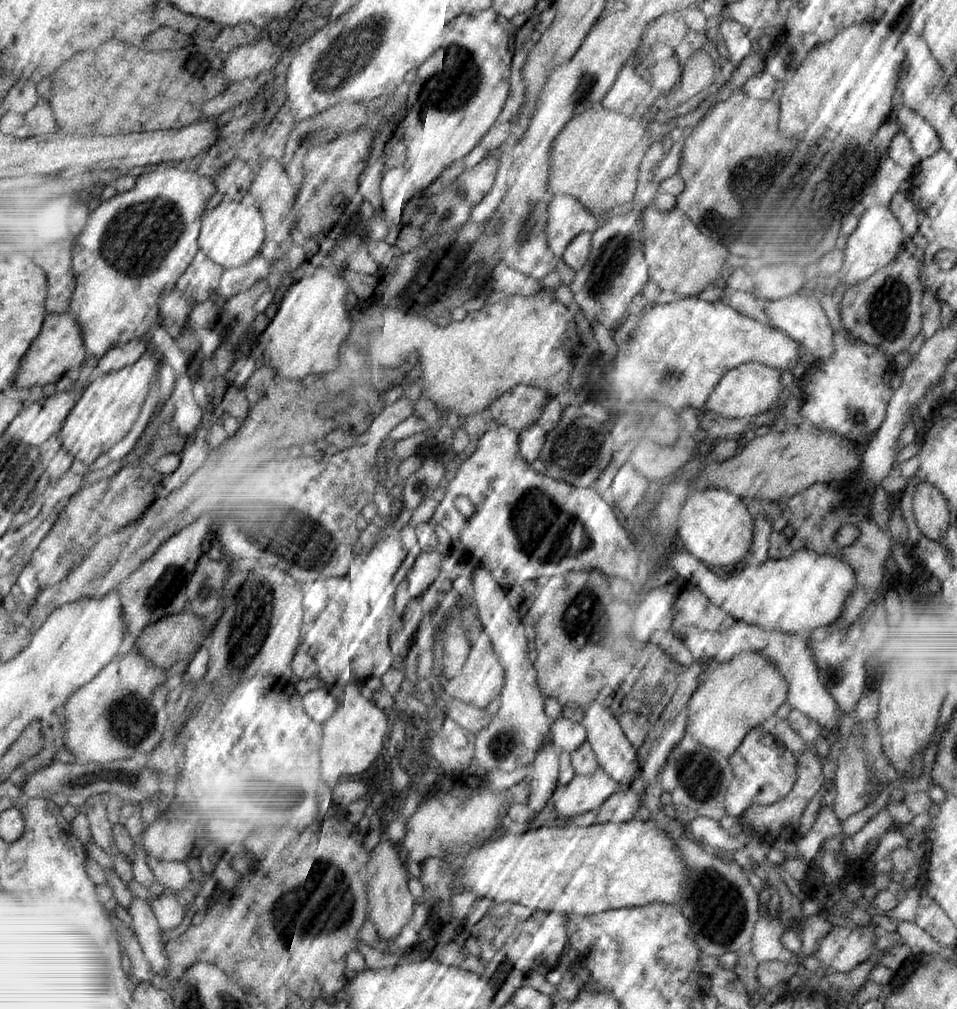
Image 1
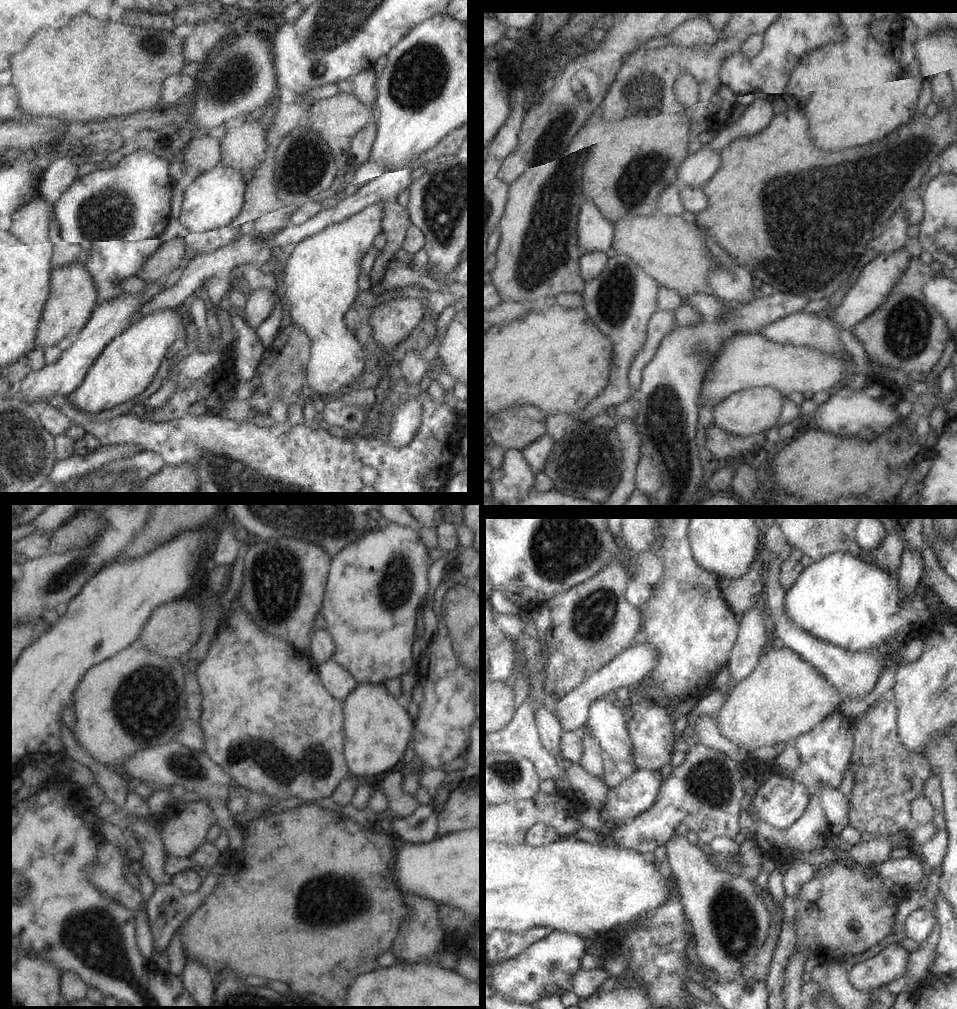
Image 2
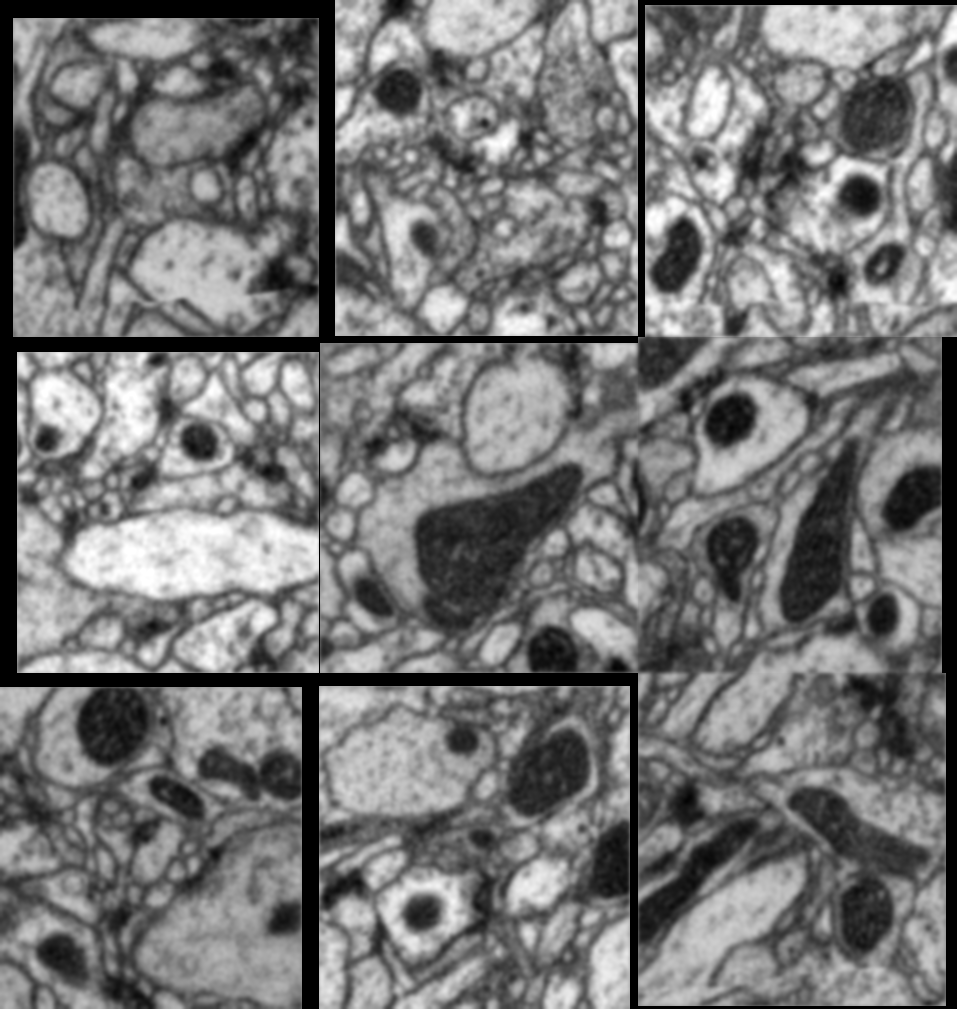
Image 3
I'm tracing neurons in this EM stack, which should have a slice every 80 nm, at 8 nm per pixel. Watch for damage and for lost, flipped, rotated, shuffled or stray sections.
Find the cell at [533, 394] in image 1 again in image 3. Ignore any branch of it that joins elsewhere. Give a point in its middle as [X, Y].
[798, 84]

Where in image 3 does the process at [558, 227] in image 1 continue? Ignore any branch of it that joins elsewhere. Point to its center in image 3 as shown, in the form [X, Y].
[861, 558]

